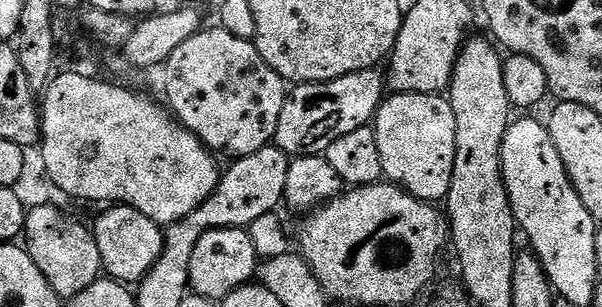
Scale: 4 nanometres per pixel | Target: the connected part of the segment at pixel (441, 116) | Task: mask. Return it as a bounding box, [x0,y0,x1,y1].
[372,93,457,204]

